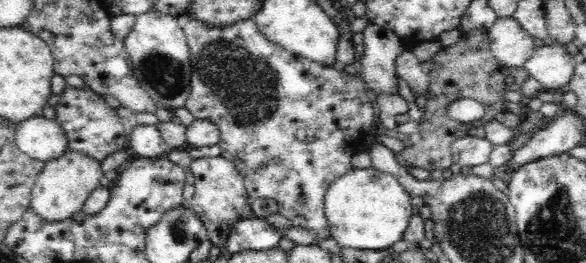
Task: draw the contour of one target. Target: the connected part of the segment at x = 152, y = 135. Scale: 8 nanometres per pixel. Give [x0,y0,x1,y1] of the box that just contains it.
[128,125,171,159]

